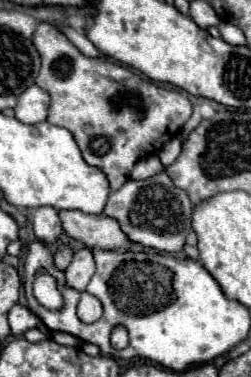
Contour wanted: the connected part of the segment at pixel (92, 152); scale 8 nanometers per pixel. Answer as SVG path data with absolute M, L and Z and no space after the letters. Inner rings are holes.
M40 22L32 42L42 58L42 70L36 78L36 84L50 94L50 108L48 108L48 122L66 128L72 132L82 158L86 164L100 168L110 184L110 192L116 192L126 180L132 166L150 154L158 154L164 142L174 138L180 128L188 122L192 114L192 104L187 93L177 88L156 86L142 74L122 68L122 64L112 64L100 58L86 58L64 34L60 34L52 24Z

